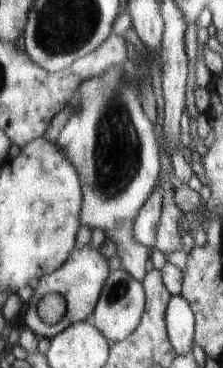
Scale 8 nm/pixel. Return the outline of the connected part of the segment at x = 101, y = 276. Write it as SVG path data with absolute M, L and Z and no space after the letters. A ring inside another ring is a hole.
M91 245L84 249L76 248L70 259L58 270L50 275L44 276L34 285L34 295L28 304L25 323L39 339L53 340L59 333L66 331L72 324L86 322L90 315L97 311L97 305L101 300L103 289L109 280L111 271L110 263L101 249L92 249ZM50 294L63 295L68 302L67 317L58 325L50 326L45 323L39 314L41 301Z

